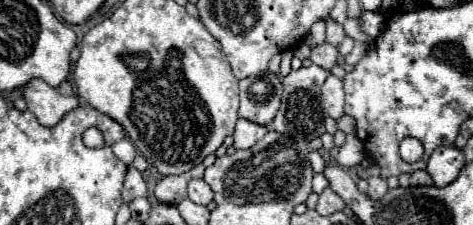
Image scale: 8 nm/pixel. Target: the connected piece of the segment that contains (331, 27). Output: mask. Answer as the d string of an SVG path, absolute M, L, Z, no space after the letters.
M326 19L326 39L328 39L328 43L338 47L344 41L344 37L346 37L344 25L336 23L334 19Z

